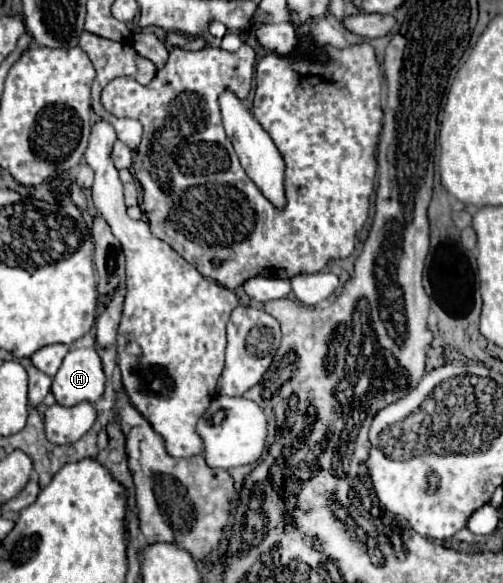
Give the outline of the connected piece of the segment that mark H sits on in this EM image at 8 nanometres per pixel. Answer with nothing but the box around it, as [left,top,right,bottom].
[52,347,104,407]

